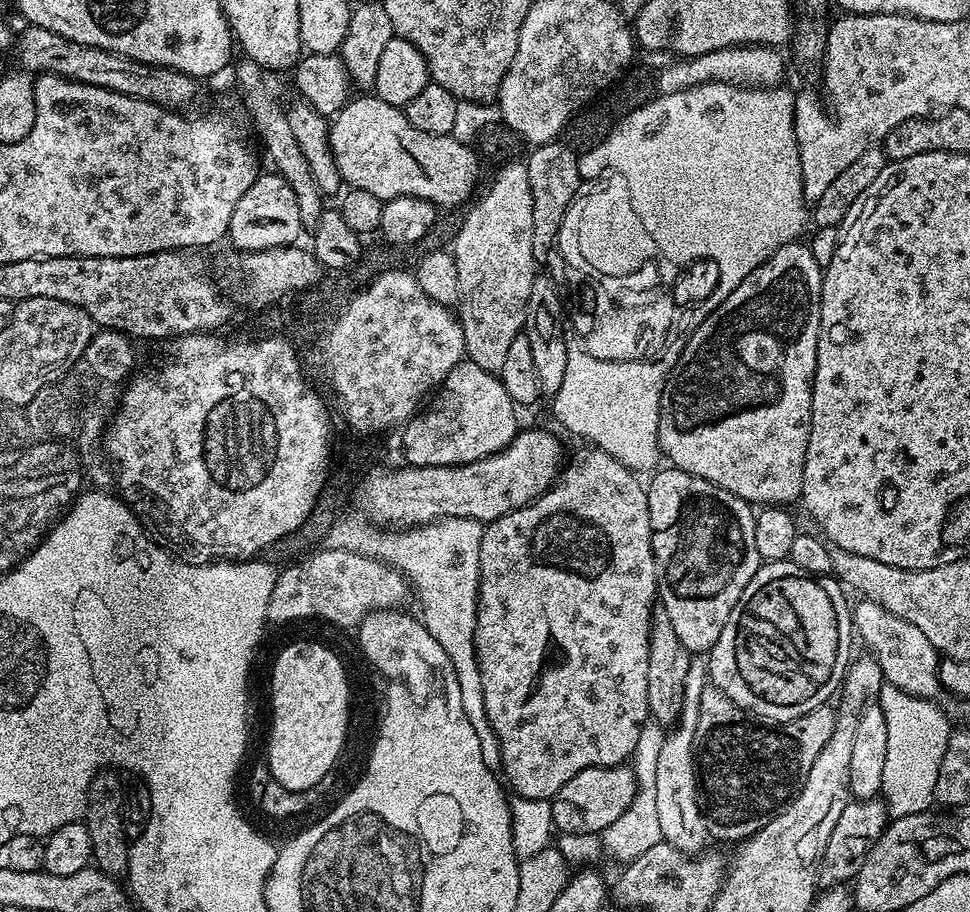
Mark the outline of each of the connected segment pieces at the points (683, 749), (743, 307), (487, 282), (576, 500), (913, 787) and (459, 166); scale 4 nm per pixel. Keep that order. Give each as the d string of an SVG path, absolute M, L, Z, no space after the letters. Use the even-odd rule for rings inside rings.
M700 658L693 659L686 674L684 705L680 711L680 719L665 735L658 755L656 826L663 843L674 846L685 854L699 853L705 847L704 840L709 839L704 825L702 804L698 799L698 769L694 763L694 741L700 717L700 699L705 687L705 661Z
M807 243L784 244L769 260L764 260L732 293L729 291L713 307L709 316L703 317L696 327L691 329L692 337L684 344L680 357L675 357L671 372L661 394L660 421L658 435L660 450L667 463L674 468L681 468L691 476L701 476L719 488L725 488L730 494L747 500L753 506L788 506L792 499L797 499L802 490L802 474L806 446L810 434L810 414L812 413L812 375L816 369L816 347L820 329L820 286L822 270L814 262L814 254Z
M524 162L504 164L497 170L496 177L492 180L492 189L469 210L468 217L461 222L460 229L456 232L454 255L460 287L458 319L460 329L464 331L464 350L467 359L482 366L482 370L487 372L500 373L510 346L521 335L520 327L524 324L524 316L529 315L528 299L532 283L538 274L538 261L531 252L533 213L534 202L531 201L526 164Z
M599 458L600 460L572 460L568 464L568 469L560 477L551 481L550 487L536 497L531 504L524 508L514 510L502 518L484 524L482 534L482 546L478 550L478 594L476 595L476 629L474 630L474 642L476 643L476 661L478 670L482 676L482 698L486 702L486 718L494 730L494 734L500 743L500 763L502 774L504 772L509 784L514 788L513 793L528 799L553 799L558 790L562 788L579 771L588 768L609 768L612 765L625 763L632 756L638 744L639 732L645 723L650 720L648 714L648 679L646 670L648 669L648 630L652 622L652 609L654 601L658 596L656 587L656 559L652 553L652 527L650 526L650 510L648 509L648 493L641 477L637 473L628 469L622 464L609 458ZM576 564L588 564L588 576L580 573L580 568Z
M881 684L878 703L886 718L886 766L882 770L880 790L889 813L893 817L906 816L910 806L933 803L934 786L938 782L938 770L946 754L950 727L936 702L906 694L893 684Z
M360 94L360 97L349 99L348 103L331 117L330 127L328 129L328 147L332 149L332 157L340 171L340 177L345 180L351 187L358 190L370 190L370 194L374 194L374 198L379 200L393 200L394 198L402 198L403 196L413 196L414 198L422 198L426 202L435 204L437 209L456 208L468 195L472 192L472 187L476 184L476 179L480 176L480 160L475 147L469 146L463 140L457 140L455 136L449 134L447 136L435 136L434 134L426 134L422 130L418 130L409 122L408 117L404 115L399 107L387 104L377 97L375 94Z

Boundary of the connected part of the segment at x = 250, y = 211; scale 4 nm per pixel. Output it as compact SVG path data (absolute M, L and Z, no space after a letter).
M279 174L257 175L256 181L242 194L238 206L234 206L234 218L230 218L227 239L232 240L233 249L241 252L257 252L267 248L286 248L297 243L302 233L298 198L294 190Z

